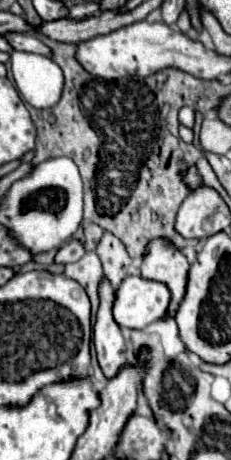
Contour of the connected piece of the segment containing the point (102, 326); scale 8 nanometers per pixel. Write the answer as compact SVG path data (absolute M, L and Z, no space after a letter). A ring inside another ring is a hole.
M104 280L100 286L100 310L96 316L92 340L94 340L98 364L106 378L112 378L128 362L122 332L112 318L112 302L114 302L114 292Z

